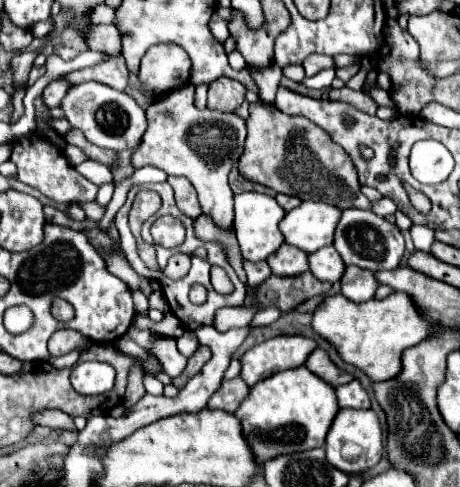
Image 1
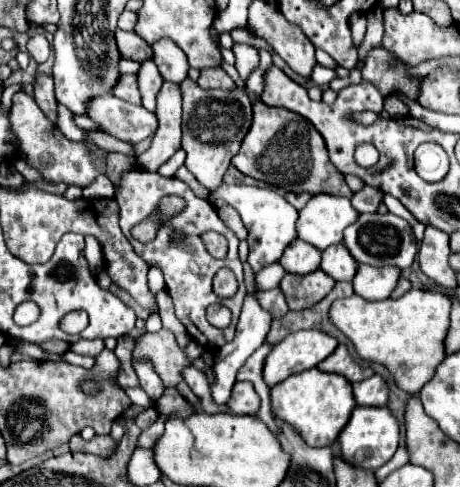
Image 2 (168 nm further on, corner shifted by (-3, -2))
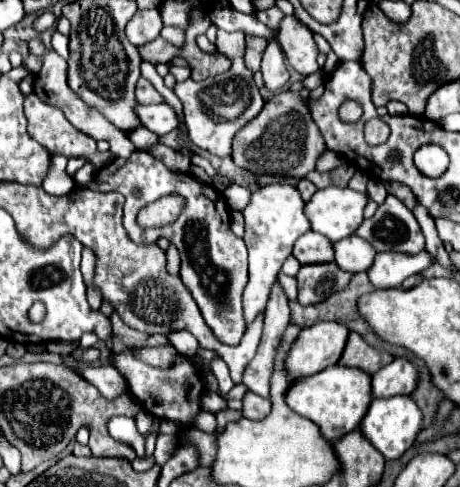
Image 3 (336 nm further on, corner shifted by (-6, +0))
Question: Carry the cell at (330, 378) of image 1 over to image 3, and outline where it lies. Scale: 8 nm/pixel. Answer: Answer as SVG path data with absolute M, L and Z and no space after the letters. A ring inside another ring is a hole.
M350 333L348 343L344 347L344 353L342 353L338 365L356 367L356 369L362 369L368 375L374 375L380 367L388 365L390 361L392 361L392 357L388 353L368 347L362 341L362 337L358 337L358 333Z

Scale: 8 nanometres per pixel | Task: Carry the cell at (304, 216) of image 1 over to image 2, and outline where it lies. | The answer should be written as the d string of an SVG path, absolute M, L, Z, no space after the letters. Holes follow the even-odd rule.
M315 195L299 211L297 233L299 239L311 243L319 251L343 241L343 231L355 223L359 213L347 197Z

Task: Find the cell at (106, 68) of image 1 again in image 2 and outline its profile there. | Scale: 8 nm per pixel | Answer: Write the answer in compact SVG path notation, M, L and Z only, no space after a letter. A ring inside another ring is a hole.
M121 75L119 83L113 89L113 95L123 99L123 101L129 101L133 105L141 103L141 95L139 95L139 87L137 87L137 77L135 75Z

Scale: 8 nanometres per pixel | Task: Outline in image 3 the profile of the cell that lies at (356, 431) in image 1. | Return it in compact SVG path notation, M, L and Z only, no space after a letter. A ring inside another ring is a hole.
M408 395L390 397L386 401L372 399L372 403L366 411L366 417L360 423L362 435L384 455L386 461L398 459L406 449L410 449L414 445L414 437L418 435L420 429L422 429L422 413L414 405L414 401L410 401Z

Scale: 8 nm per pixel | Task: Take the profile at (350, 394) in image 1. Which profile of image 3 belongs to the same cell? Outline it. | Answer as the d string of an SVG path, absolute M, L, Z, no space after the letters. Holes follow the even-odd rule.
M394 359L372 375L372 397L408 395L416 387L416 367L406 359Z

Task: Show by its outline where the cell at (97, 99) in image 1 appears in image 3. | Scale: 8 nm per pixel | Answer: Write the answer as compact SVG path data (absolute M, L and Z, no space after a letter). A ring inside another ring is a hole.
M166 103L160 105L136 105L136 115L140 119L140 123L150 129L156 135L164 135L170 133L178 127L178 117L174 113L174 109Z

